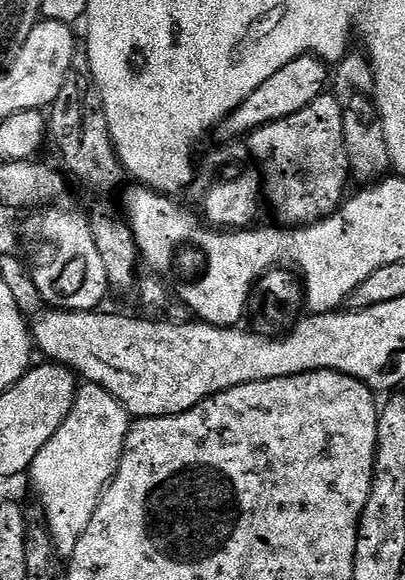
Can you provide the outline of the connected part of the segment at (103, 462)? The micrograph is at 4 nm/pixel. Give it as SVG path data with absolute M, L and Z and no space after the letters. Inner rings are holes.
M85 383L78 388L73 410L63 427L59 427L51 443L39 451L31 478L45 508L44 524L53 534L62 558L68 559L75 551L75 543L79 543L79 535L87 531L87 523L91 523L91 515L101 502L105 486L113 480L130 424L129 413L107 390Z

